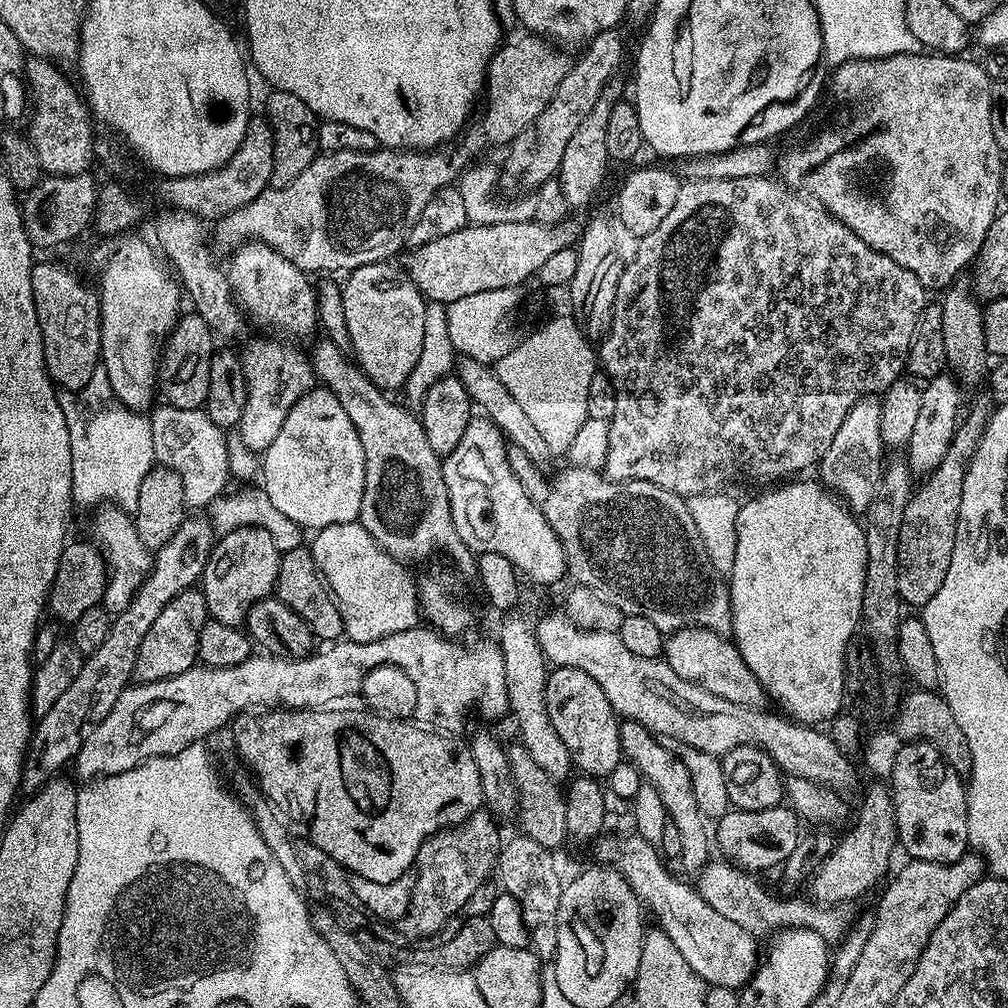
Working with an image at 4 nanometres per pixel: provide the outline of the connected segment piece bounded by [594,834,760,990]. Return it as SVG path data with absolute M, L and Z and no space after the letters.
M637 834L631 836L608 836L599 837L594 844L597 856L606 864L614 865L616 870L627 878L628 885L635 890L635 894L647 907L658 916L658 926L667 934L674 946L681 951L687 964L704 982L711 987L741 989L752 979L760 964L760 949L756 944L753 934L747 929L745 923L739 920L727 918L718 913L706 902L693 885L692 887L676 878L663 864L665 861L659 849L651 842Z

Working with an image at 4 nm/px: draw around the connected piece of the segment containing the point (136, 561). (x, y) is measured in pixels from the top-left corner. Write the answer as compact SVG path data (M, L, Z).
M105 504L97 507L92 516L92 532L95 543L102 549L107 559L108 580L105 582L105 592L102 607L105 612L115 614L121 612L132 600L140 588L140 583L146 575L146 565L150 560L150 549L138 538L138 530L133 517L125 509L117 508L115 504Z

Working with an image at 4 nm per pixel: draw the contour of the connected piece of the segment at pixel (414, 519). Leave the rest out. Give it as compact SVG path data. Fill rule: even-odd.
M326 338L313 346L310 351L310 363L313 377L323 387L328 388L342 402L342 410L350 414L350 422L354 422L354 430L358 430L358 438L362 442L362 454L366 454L366 486L362 494L359 524L378 542L380 551L388 552L396 560L427 561L435 548L441 548L446 555L452 556L451 563L461 573L468 574L474 568L474 553L471 548L458 538L458 530L450 514L450 498L446 490L446 482L442 478L444 469L441 457L434 454L430 441L426 438L426 430L422 426L419 415L415 411L407 412L400 404L387 400L385 393L376 387L376 383L353 362L349 355L334 342Z

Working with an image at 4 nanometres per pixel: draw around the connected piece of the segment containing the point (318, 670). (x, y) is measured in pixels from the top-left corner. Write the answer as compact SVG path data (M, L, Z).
M417 626L378 638L376 642L354 642L347 638L327 645L325 652L319 650L299 658L289 658L284 654L253 654L246 662L225 668L206 668L193 666L174 678L142 684L133 683L124 689L123 694L114 702L114 710L98 722L98 726L85 738L74 761L74 769L81 781L91 782L101 776L122 774L136 768L146 760L156 756L173 756L186 746L203 741L203 736L216 732L220 727L231 725L237 716L249 710L283 710L286 708L326 708L337 702L344 702L347 696L361 691L363 678L372 668L392 665L401 668L414 682L417 694L415 719L421 725L445 734L463 733L464 719L471 708L477 708L488 720L509 715L507 686L504 681L503 658L499 643L476 644L467 648L455 639L441 636L428 626Z

